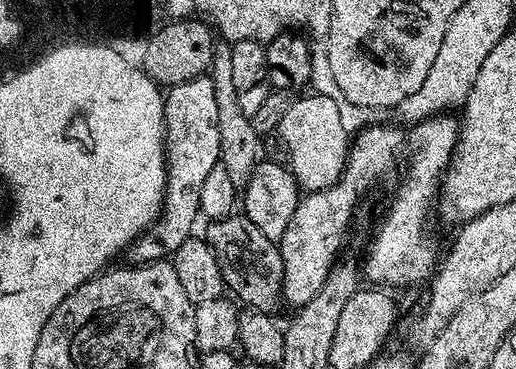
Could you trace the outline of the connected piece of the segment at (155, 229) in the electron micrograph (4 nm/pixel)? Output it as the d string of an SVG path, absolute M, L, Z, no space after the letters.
M209 75L187 83L168 86L165 99L165 200L157 220L140 233L127 250L134 265L166 260L194 232L197 212L203 202L203 190L209 176L220 162L219 110L215 104L215 87Z

